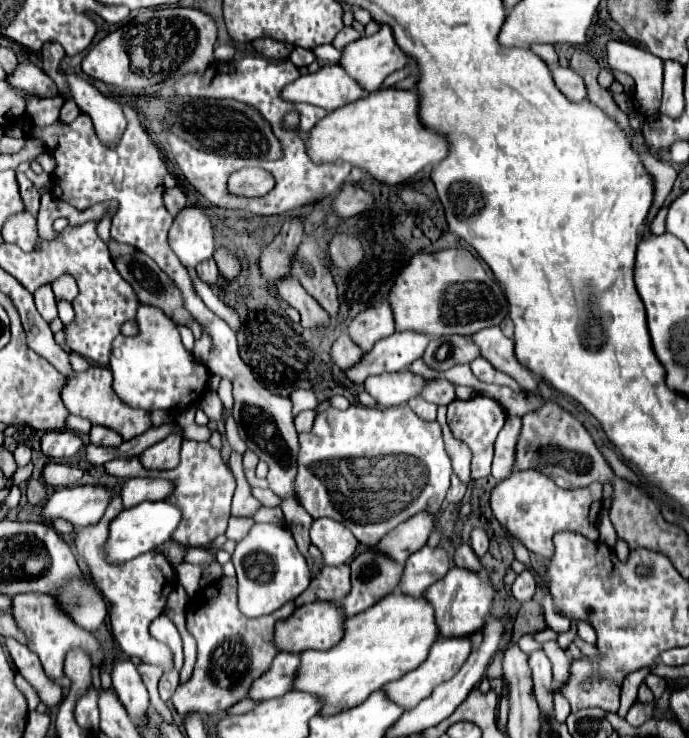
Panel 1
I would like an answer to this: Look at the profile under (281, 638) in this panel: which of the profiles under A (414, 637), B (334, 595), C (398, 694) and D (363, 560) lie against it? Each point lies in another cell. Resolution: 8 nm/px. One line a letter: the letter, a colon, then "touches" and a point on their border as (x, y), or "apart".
A: touches (330, 647)
B: touches (318, 600)
C: apart
D: touches (341, 612)

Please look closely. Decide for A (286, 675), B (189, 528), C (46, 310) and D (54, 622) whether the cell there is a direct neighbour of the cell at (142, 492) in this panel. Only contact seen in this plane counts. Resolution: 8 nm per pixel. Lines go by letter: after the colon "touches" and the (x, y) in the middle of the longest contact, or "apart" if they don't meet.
A: apart
B: touches (155, 478)
C: apart
D: apart

